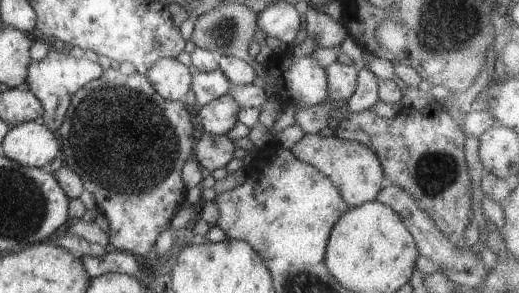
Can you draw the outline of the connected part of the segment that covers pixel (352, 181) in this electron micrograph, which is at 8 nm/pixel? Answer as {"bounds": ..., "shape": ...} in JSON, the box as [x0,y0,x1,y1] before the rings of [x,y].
{"bounds":[289,134,387,208],"shape":[[[304,134],[289,150],[299,160],[328,176],[349,208],[360,207],[361,204],[373,201],[387,181],[377,155],[357,141],[343,140],[334,134]]]}

